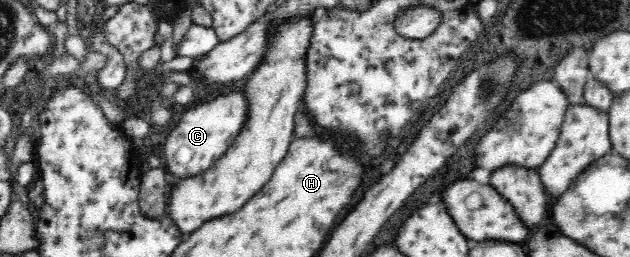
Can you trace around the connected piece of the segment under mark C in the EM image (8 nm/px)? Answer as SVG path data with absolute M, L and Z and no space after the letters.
M232 91L209 103L192 108L182 115L180 122L170 132L164 142L164 154L171 179L184 179L185 176L198 175L206 171L232 146L239 133L248 123L248 113L252 104L248 100L248 91Z

